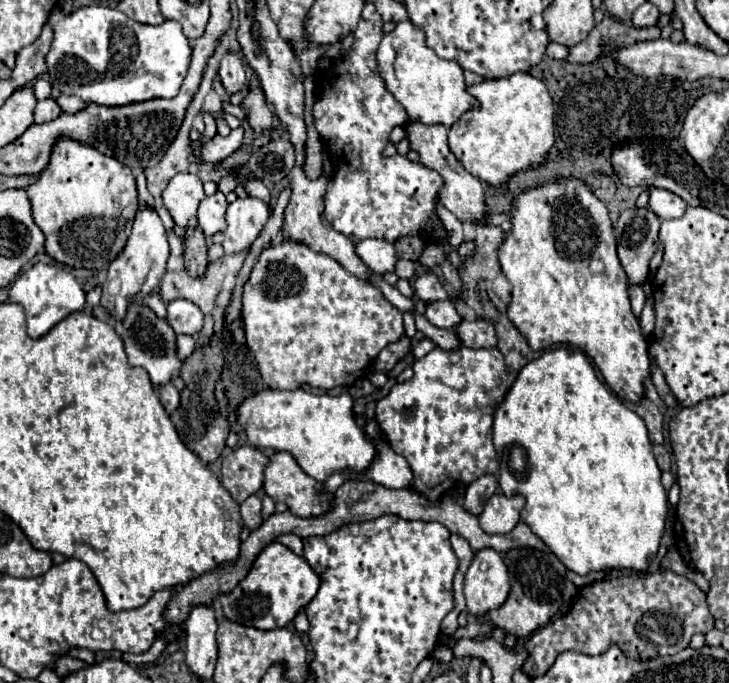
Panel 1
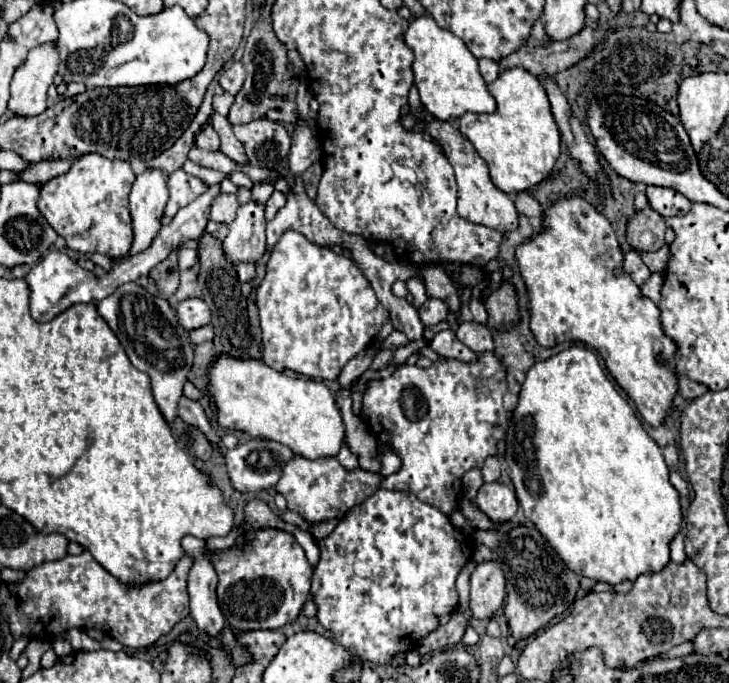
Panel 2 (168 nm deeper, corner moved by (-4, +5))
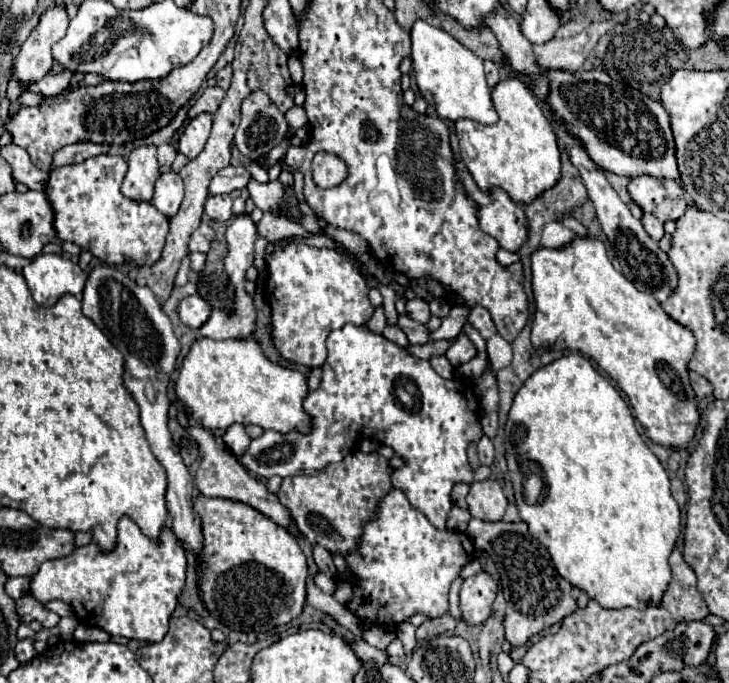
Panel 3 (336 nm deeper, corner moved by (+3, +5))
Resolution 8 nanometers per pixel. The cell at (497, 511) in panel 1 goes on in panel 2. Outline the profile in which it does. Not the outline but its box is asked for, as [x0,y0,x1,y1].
[476,483,518,521]

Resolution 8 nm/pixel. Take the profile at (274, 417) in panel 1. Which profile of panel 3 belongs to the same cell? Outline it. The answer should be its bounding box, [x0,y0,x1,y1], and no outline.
[175,337,311,433]

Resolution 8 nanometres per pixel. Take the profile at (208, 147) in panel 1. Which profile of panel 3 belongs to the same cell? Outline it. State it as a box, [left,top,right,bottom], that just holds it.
[177,113,213,159]

